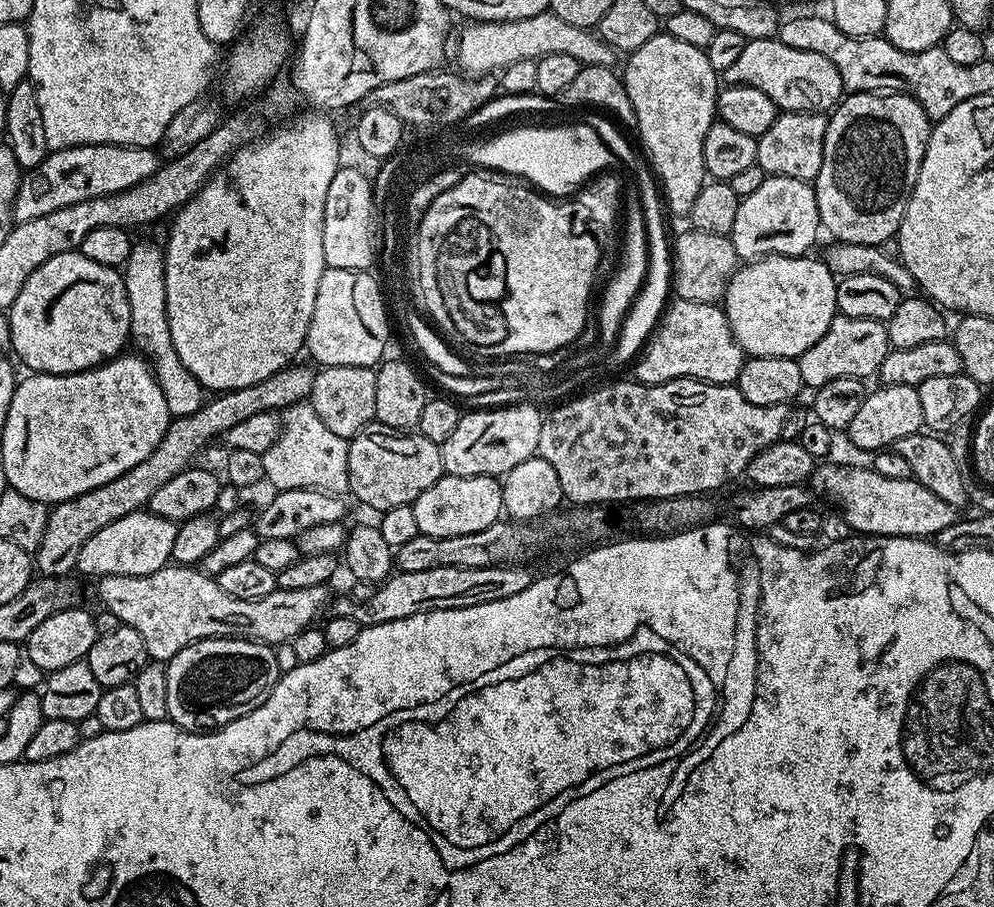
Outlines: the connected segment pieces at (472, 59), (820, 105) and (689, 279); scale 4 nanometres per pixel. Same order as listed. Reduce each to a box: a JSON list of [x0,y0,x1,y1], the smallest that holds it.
[[454,10,618,78],[722,38,846,113],[671,227,738,304]]

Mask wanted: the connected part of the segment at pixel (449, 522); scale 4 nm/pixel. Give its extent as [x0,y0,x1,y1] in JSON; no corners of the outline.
[413,475,504,538]

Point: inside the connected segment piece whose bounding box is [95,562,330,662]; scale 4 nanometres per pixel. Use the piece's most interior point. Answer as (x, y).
(172, 608)

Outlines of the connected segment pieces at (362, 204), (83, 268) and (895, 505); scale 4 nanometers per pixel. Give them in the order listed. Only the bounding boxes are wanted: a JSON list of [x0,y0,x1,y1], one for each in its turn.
[[322,168,374,272],[6,250,132,376],[810,463,958,538]]

